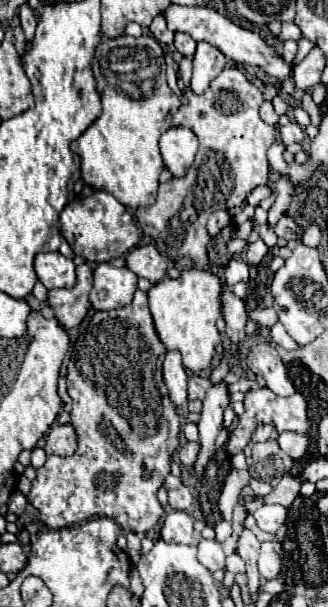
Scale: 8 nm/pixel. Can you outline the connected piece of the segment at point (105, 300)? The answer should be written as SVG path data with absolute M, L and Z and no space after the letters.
M109 262L95 266L93 290L89 294L95 310L123 308L133 300L137 290L137 276L129 268L115 268Z

